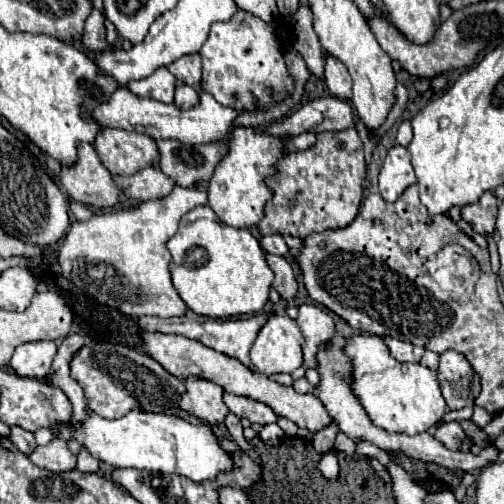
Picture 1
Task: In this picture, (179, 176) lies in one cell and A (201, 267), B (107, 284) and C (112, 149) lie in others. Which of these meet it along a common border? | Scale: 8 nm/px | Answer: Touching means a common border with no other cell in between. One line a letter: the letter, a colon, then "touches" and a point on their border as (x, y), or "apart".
A: apart
B: touches (186, 186)
C: touches (158, 151)

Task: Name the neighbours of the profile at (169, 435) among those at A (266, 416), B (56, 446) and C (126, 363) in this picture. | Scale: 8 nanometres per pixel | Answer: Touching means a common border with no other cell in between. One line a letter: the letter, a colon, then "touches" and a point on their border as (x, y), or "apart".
A: apart
B: touches (52, 439)
C: touches (124, 414)

